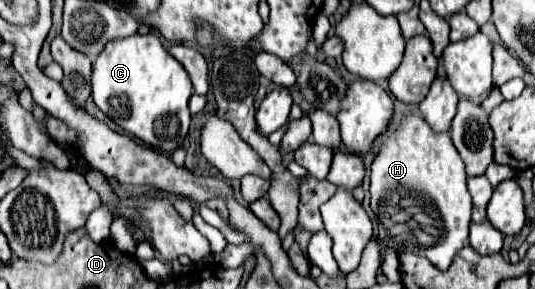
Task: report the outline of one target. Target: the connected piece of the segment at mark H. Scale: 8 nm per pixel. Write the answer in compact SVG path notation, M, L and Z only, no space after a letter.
M434 78L428 96L420 102L424 118L420 114L406 114L396 130L386 132L370 176L370 206L378 220L378 240L398 252L424 256L438 270L448 270L456 252L464 248L472 214L464 162L452 146L450 132L444 132L450 130L456 104L458 94L452 90L452 84L446 78Z

